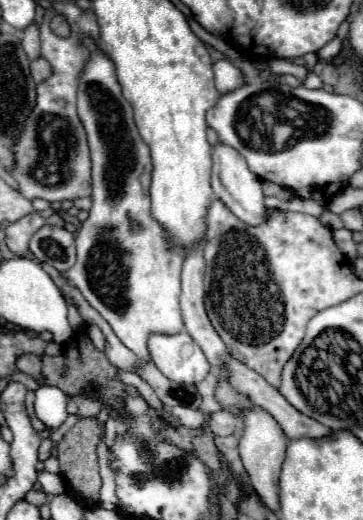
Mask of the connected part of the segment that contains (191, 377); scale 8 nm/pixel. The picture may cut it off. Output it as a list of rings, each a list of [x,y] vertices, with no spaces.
[[[186,332],[172,336],[152,334],[148,338],[148,350],[156,368],[178,384],[196,384],[210,372],[210,362]]]

